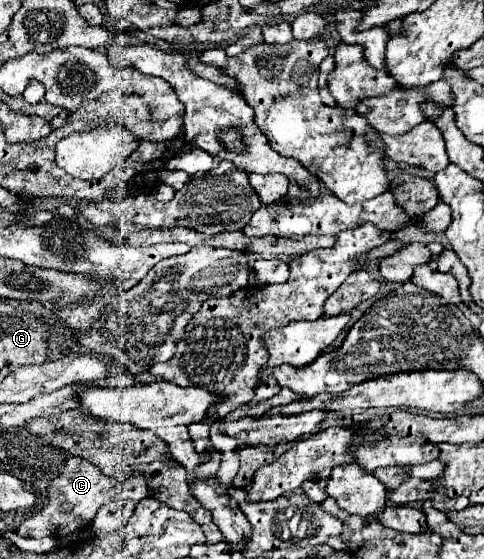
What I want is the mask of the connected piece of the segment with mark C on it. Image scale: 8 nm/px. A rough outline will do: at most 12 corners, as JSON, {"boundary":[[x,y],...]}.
{"boundary":[[66,458],[48,504],[16,532],[58,538],[92,522],[120,482]]}

